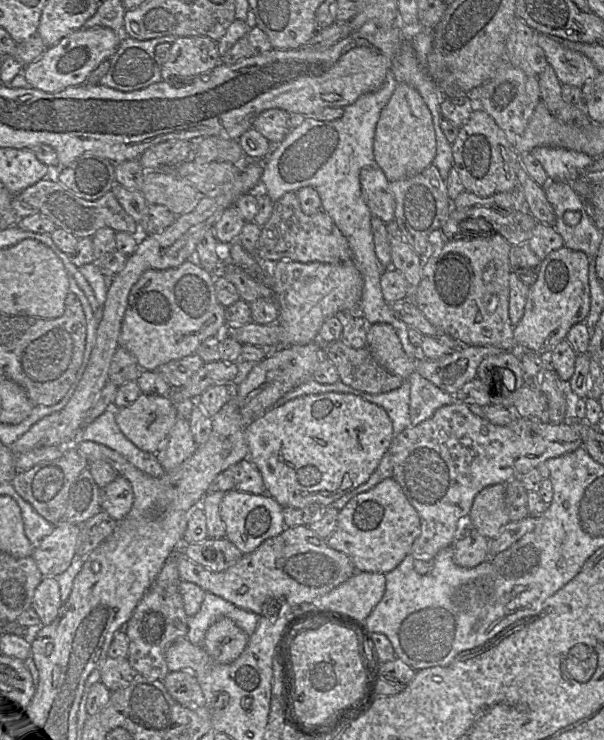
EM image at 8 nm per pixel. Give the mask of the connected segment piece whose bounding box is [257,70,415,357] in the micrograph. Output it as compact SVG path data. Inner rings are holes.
M390 70L377 91L366 93L353 104L344 107L341 118L323 122L308 116L295 121L287 137L278 145L274 145L269 155L262 160L264 169L260 190L257 192L264 193L275 203L286 193L297 192L304 187L312 187L317 191L321 200L321 211L330 216L346 238L351 260L362 276L363 292L359 313L368 326L377 323L391 325L405 353L413 357L415 346L408 339L408 326L394 316L382 295L380 279L384 269L375 254L371 229L372 214L362 195L359 179L362 168L375 164L373 145L376 125L397 84Z

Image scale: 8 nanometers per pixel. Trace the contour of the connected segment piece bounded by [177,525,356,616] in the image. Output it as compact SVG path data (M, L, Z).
M308 525L286 527L279 535L266 539L256 550L243 554L240 560L222 572L212 572L178 553L177 569L181 581L192 582L205 592L215 594L239 608L262 616L263 604L268 600L282 600L289 607L317 602L320 597L336 588L355 572L352 560L343 552L329 547Z

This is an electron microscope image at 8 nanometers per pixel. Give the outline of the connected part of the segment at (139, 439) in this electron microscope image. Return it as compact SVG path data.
M141 393L129 406L116 409L116 423L137 448L156 453L177 420L176 406L167 396Z

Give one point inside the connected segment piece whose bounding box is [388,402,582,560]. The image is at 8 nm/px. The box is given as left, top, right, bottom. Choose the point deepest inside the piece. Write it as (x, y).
(441, 464)

